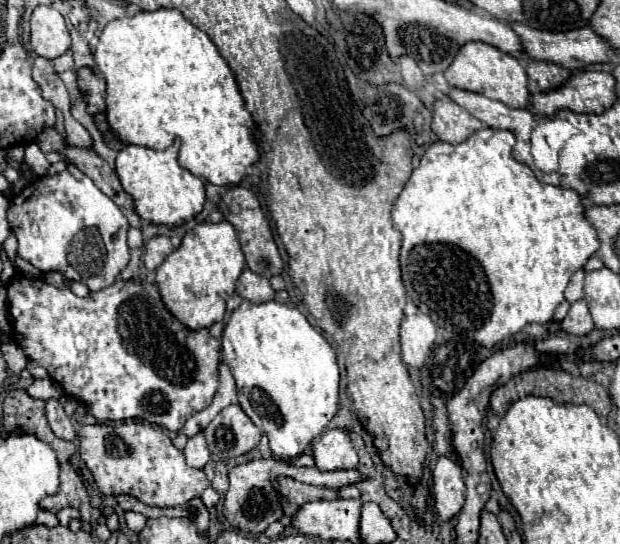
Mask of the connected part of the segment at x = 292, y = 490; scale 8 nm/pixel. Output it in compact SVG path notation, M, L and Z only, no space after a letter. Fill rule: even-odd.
M281 477L279 479L279 487L281 487L281 505L285 515L295 515L301 505L309 503L309 501L317 501L317 499L339 499L339 491L337 489L329 489L329 487L313 487L313 485L305 485L299 483L291 477Z

